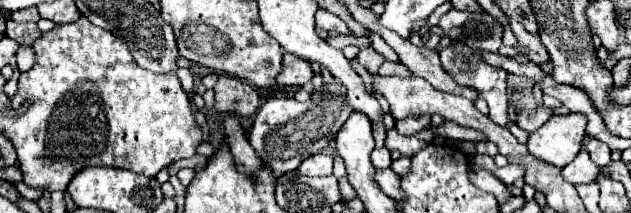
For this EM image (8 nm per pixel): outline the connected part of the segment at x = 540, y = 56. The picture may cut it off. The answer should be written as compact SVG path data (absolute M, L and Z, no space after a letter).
M511 20L511 30L513 30L519 46L513 46L513 48L501 46L501 48L499 48L499 54L509 56L509 58L523 54L523 56L527 56L531 62L535 62L535 64L545 64L545 62L551 60L547 48L541 44L541 40L539 40L537 34L529 34L529 32L527 32L519 22L515 22L515 20Z

